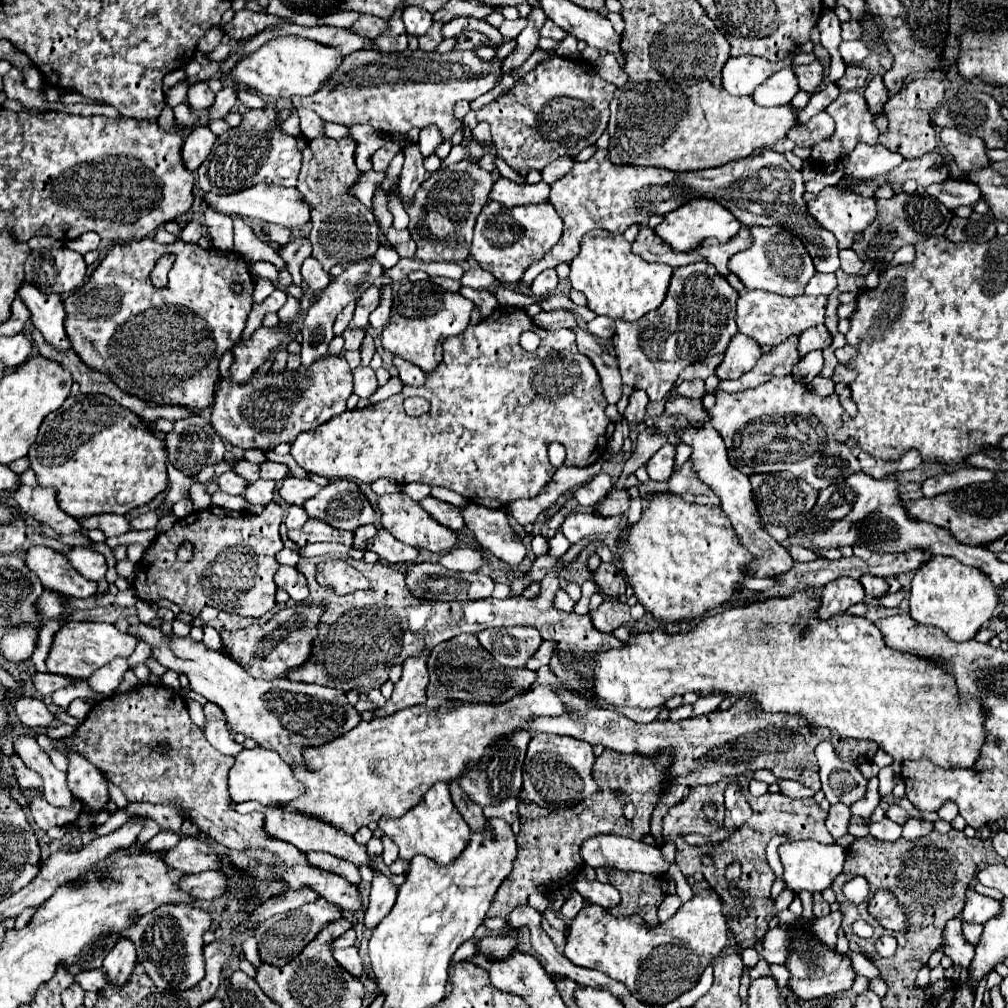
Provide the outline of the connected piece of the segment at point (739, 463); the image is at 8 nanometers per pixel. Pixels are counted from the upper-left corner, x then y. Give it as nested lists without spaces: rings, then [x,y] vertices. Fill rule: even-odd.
[[[793,375],[773,377],[767,383],[741,393],[727,393],[719,389],[715,397],[715,407],[707,409],[709,423],[725,439],[731,465],[745,475],[789,471],[795,477],[807,481],[813,489],[825,489],[833,483],[841,483],[847,479],[847,475],[857,471],[883,477],[921,465],[921,453],[917,449],[905,451],[895,461],[883,461],[867,455],[859,447],[849,449],[847,445],[839,443],[835,439],[835,431],[843,425],[845,413],[839,395],[815,395],[807,385],[795,381]]]

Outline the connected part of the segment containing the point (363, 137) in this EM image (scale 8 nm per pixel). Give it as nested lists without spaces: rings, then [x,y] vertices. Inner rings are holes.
[[[355,124],[347,126],[350,137],[357,142],[355,151],[355,163],[361,171],[372,169],[372,156],[383,143],[385,139],[368,124]]]

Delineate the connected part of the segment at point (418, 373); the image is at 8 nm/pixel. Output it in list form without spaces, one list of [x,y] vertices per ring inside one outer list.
[[[399,357],[399,361],[401,361],[401,363],[395,363],[395,367],[399,369],[401,379],[403,379],[405,385],[415,385],[415,387],[425,385],[425,383],[423,383],[423,381],[425,381],[425,373],[423,373],[417,365],[413,365],[413,363],[409,363],[409,361],[401,359],[401,357]]]

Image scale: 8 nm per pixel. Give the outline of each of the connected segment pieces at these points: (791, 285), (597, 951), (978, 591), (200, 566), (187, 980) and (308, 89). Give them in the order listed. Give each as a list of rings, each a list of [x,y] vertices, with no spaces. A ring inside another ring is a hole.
[[[755,225],[749,231],[751,231],[751,247],[739,251],[729,259],[729,271],[735,273],[747,289],[765,289],[787,297],[803,295],[805,285],[815,275],[815,265],[801,239],[797,239],[797,235],[789,233],[785,227],[779,225],[773,227]]]
[[[703,893],[695,895],[691,901],[683,903],[679,911],[665,923],[659,923],[657,927],[649,927],[639,915],[631,917],[615,917],[607,909],[587,903],[577,913],[577,917],[569,925],[567,933],[567,945],[565,945],[565,957],[579,965],[603,971],[611,975],[611,979],[617,979],[627,985],[633,997],[637,997],[643,1003],[649,1005],[665,1005],[673,999],[677,999],[681,993],[693,989],[693,985],[699,981],[705,967],[723,951],[727,945],[727,919],[721,913],[721,901],[715,893]]]
[[[935,555],[925,561],[911,581],[909,613],[921,625],[939,627],[953,641],[969,641],[983,623],[993,617],[999,599],[991,579],[979,569],[959,563],[955,557]]]
[[[273,501],[261,515],[227,511],[221,507],[193,511],[191,515],[179,519],[173,529],[159,533],[155,543],[145,551],[145,559],[137,563],[133,579],[137,597],[147,603],[169,599],[193,617],[197,617],[207,605],[243,617],[265,615],[275,605],[277,585],[273,577],[281,567],[275,555],[283,549],[279,535],[281,519],[283,509]],[[179,539],[195,539],[195,559],[191,559],[191,563],[175,561],[175,547],[179,545]]]
[[[161,905],[143,915],[135,929],[127,929],[127,937],[139,951],[139,963],[151,975],[153,983],[163,991],[185,991],[195,987],[205,975],[203,963],[203,933],[211,929],[211,915],[193,905]]]
[[[289,35],[289,37],[271,39],[265,45],[261,45],[257,51],[239,59],[235,67],[229,71],[229,75],[235,85],[253,89],[267,99],[311,95],[321,87],[321,83],[327,79],[327,75],[331,75],[331,71],[335,69],[335,65],[341,63],[341,59],[343,55],[331,47]]]

